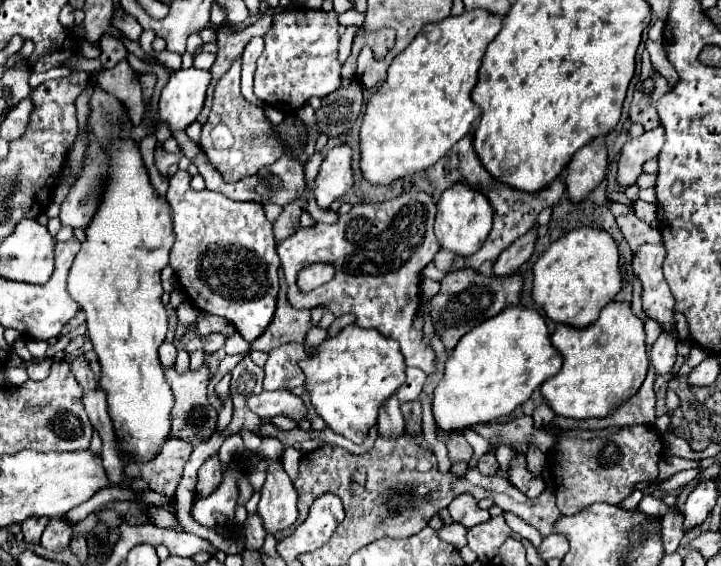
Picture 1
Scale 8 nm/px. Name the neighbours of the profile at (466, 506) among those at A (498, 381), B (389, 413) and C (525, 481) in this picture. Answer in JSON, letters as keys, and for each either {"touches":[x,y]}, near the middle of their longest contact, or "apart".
{"A":"apart","B":"apart","C":"apart"}

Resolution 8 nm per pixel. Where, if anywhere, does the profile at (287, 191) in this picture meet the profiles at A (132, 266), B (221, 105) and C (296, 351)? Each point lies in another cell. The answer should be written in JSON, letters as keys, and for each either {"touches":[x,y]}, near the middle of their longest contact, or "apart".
{"A":"apart","B":{"touches":[240,178]},"C":"apart"}

